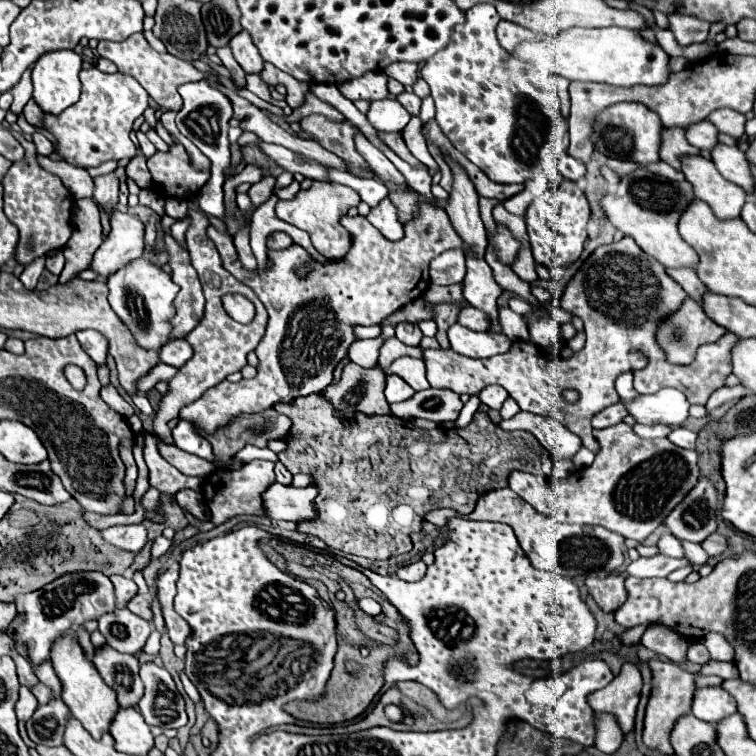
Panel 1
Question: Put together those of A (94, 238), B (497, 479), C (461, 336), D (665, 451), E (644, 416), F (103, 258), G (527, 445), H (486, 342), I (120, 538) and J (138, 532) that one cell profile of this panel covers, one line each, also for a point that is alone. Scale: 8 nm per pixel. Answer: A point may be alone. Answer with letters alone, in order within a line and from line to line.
A
B G
C H
D
E
F
I J

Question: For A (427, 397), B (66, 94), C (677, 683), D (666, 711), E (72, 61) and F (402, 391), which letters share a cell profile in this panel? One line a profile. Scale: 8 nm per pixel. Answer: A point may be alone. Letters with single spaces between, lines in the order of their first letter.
A
B E
C D
F

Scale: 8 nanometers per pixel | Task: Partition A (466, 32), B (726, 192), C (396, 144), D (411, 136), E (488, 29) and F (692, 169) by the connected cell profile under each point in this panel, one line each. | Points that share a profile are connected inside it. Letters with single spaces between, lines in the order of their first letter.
A E
B F
C
D

